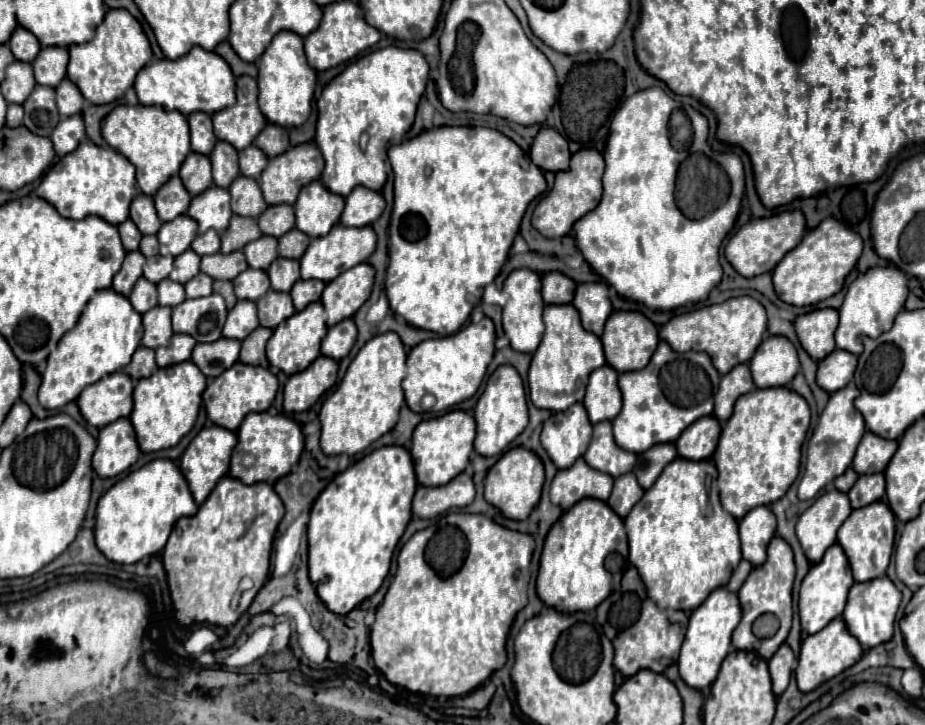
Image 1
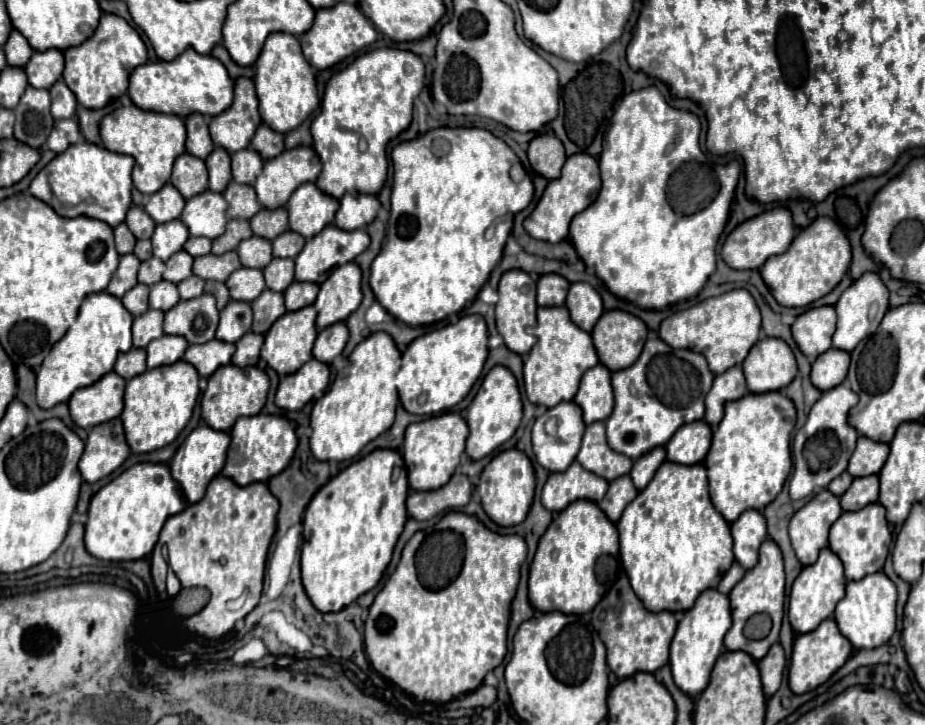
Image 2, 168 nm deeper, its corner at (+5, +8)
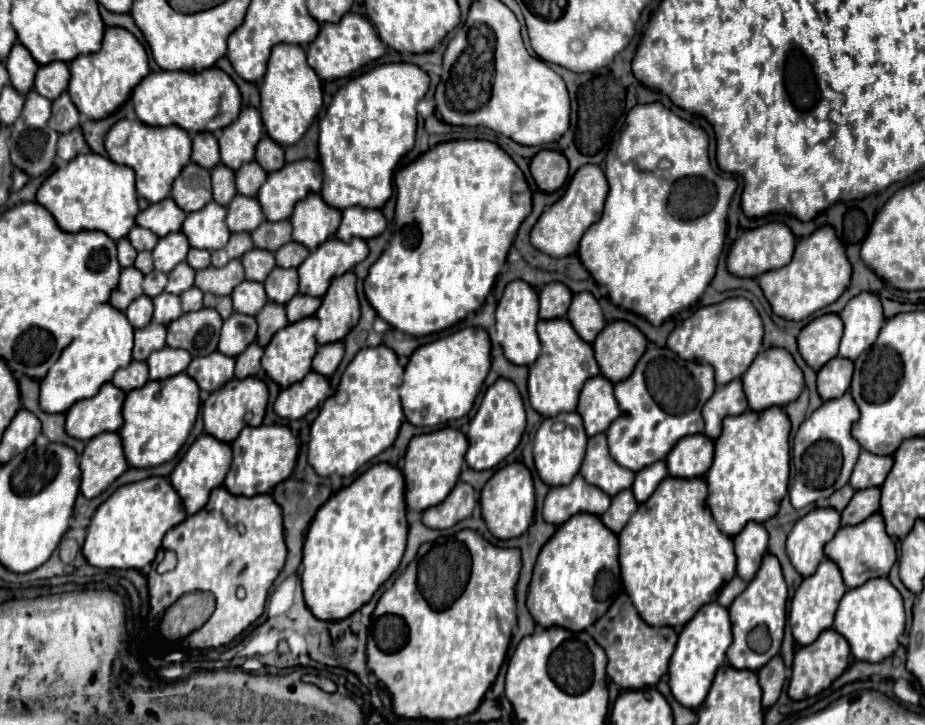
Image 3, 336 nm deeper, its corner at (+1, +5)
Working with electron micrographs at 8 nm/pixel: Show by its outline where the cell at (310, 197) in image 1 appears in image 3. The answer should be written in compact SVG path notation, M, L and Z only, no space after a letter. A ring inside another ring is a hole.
M308 194L304 200L296 202L292 222L292 238L304 244L308 250L318 248L324 240L336 234L340 226L342 212L324 204L320 194Z

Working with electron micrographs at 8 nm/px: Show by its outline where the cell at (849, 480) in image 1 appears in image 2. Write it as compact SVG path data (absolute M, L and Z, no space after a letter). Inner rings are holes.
M842 473L840 477L836 477L836 479L828 485L828 491L830 491L832 495L836 495L836 497L842 497L842 495L846 493L846 489L850 487L850 483L852 483L852 477L850 477L848 473Z

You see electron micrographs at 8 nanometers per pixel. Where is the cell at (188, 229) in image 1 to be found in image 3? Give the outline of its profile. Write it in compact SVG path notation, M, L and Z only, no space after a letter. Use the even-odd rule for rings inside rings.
M172 232L158 240L156 248L152 250L154 256L154 268L160 272L170 272L176 264L186 260L186 254L190 250L188 238L182 232Z

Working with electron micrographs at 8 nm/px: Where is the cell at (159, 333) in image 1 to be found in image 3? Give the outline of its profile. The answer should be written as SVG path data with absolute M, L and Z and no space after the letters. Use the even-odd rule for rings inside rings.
M154 320L148 324L148 328L138 328L134 332L134 360L146 360L154 350L160 350L166 346L166 326L156 324Z

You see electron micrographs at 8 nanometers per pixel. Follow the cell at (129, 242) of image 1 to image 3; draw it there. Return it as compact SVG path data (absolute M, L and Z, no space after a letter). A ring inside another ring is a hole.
M128 238L118 240L118 262L120 262L122 268L132 266L134 260L136 260L136 254L138 254L138 252L136 252L136 248L130 244Z

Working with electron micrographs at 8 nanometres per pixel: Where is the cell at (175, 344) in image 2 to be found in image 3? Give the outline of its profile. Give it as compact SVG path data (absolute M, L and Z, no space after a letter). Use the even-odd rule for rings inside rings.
M164 346L162 350L156 350L150 354L148 368L150 368L150 380L164 380L174 374L180 374L188 368L192 356L184 352L182 348L168 348Z

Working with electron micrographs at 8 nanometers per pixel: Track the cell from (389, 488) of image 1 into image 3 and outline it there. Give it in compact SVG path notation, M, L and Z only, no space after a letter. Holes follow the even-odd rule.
M374 464L350 486L330 496L316 512L302 552L306 606L320 620L342 620L360 610L394 574L406 548L404 476L392 464Z

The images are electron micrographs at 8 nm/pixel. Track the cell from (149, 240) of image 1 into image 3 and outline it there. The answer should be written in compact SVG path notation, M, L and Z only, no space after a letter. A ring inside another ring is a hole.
M144 250L144 252L138 252L138 258L136 258L134 266L136 266L136 268L138 268L140 272L144 272L144 274L152 272L152 270L154 270L154 262L152 262L152 252L148 252L148 250Z

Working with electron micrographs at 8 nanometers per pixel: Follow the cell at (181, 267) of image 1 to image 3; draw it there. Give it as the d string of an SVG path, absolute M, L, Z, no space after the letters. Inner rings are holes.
M180 262L170 274L168 274L168 286L166 290L170 294L182 294L184 290L194 286L194 268L188 268L188 262Z

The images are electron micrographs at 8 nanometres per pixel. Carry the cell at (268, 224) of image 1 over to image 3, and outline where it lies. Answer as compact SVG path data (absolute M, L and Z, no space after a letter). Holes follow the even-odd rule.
M264 220L250 236L258 248L276 252L280 246L292 240L292 224L288 220L280 220L280 222Z

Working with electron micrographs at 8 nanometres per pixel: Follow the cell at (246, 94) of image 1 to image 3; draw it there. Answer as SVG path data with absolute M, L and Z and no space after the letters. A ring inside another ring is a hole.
M244 106L240 116L228 128L222 128L216 136L222 162L228 168L238 170L244 162L254 160L256 144L262 138L262 120L258 108Z

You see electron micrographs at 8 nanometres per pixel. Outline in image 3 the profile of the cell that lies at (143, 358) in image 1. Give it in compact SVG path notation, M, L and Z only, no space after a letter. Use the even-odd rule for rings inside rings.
M132 360L126 368L120 368L112 378L112 384L116 384L124 392L140 388L146 382L148 382L148 366L146 362L140 360Z

